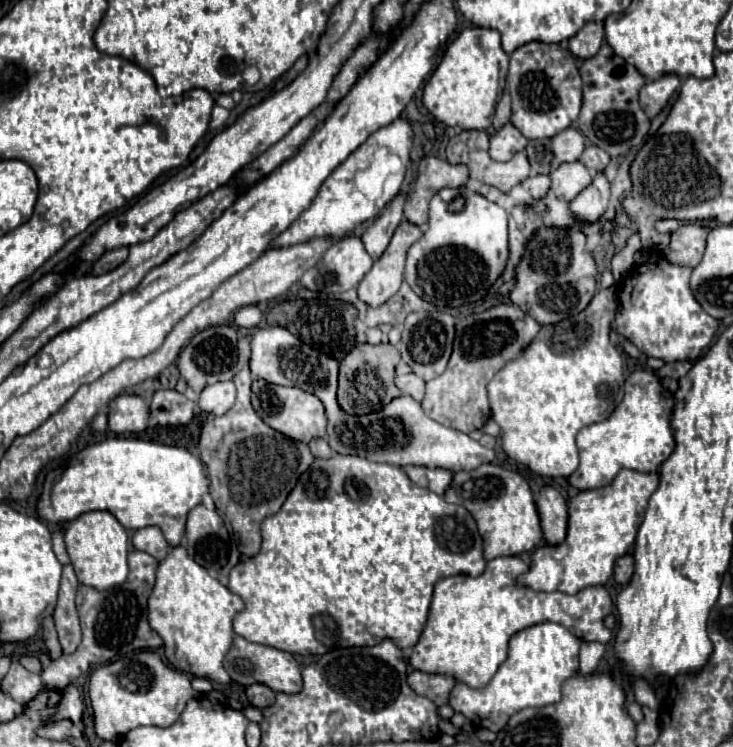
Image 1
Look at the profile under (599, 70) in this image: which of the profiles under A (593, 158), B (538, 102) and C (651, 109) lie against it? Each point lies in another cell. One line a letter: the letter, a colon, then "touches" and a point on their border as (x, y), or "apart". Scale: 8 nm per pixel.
A: touches (601, 148)
B: touches (581, 92)
C: touches (639, 102)

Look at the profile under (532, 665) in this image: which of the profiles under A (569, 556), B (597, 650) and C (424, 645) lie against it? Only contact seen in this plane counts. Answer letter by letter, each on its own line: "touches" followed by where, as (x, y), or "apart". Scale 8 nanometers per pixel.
A: apart
B: touches (579, 654)
C: touches (507, 649)

